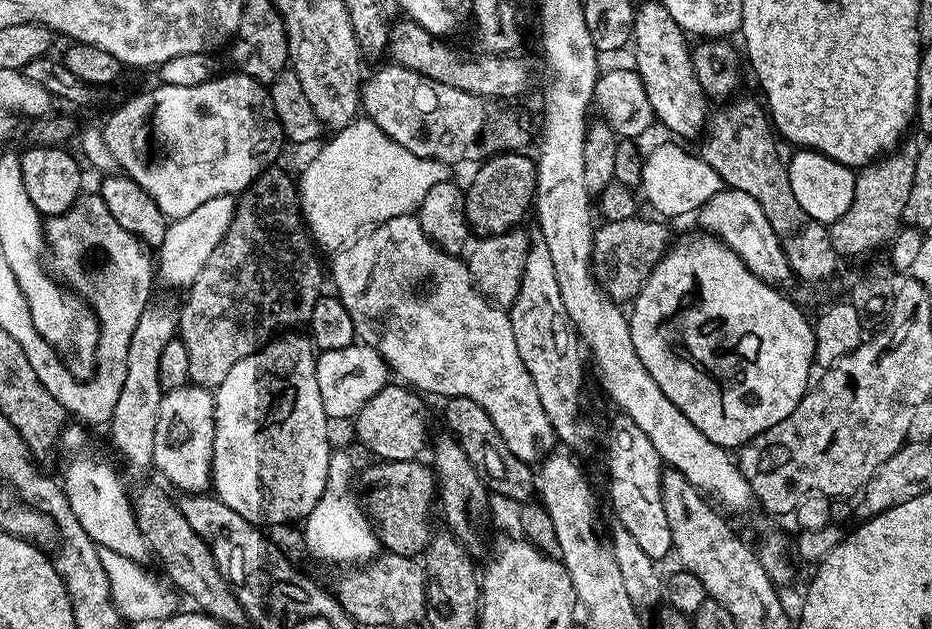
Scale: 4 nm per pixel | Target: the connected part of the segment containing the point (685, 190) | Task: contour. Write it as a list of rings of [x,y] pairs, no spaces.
[[[683,143],[660,144],[651,153],[644,157],[642,174],[640,175],[639,191],[644,192],[648,204],[653,208],[653,213],[669,212],[672,216],[688,216],[699,213],[703,204],[710,202],[714,194],[724,191],[726,185],[724,179],[718,174],[716,164],[707,164],[700,156],[687,152]]]

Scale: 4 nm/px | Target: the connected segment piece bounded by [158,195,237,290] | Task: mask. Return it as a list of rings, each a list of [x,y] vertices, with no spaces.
[[[219,196],[210,198],[210,202],[202,202],[198,210],[186,214],[186,218],[171,221],[168,226],[166,238],[161,242],[158,255],[158,276],[166,283],[173,284],[176,288],[187,290],[191,288],[194,278],[202,274],[202,266],[206,266],[206,258],[214,254],[214,246],[222,242],[226,230],[236,213],[237,197]]]

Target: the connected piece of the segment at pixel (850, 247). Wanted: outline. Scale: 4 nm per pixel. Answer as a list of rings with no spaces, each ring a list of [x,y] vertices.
[[[903,148],[889,151],[856,172],[854,202],[850,202],[850,210],[827,225],[828,237],[837,257],[860,256],[885,243],[884,248],[901,229],[906,198],[910,198],[910,185],[914,182],[916,161],[913,149]]]

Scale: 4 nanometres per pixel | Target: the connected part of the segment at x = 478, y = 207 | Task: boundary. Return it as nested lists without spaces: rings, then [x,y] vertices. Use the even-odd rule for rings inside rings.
[[[509,150],[494,156],[489,156],[487,160],[479,165],[480,168],[472,176],[468,188],[464,192],[464,205],[468,215],[468,227],[477,237],[500,236],[504,232],[513,231],[524,220],[524,215],[529,215],[534,204],[534,193],[536,191],[536,161],[530,155],[520,150]]]

